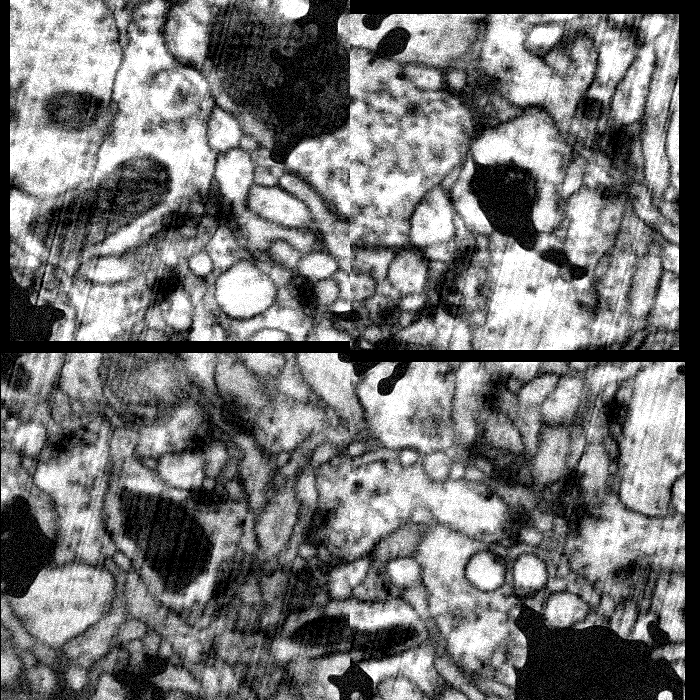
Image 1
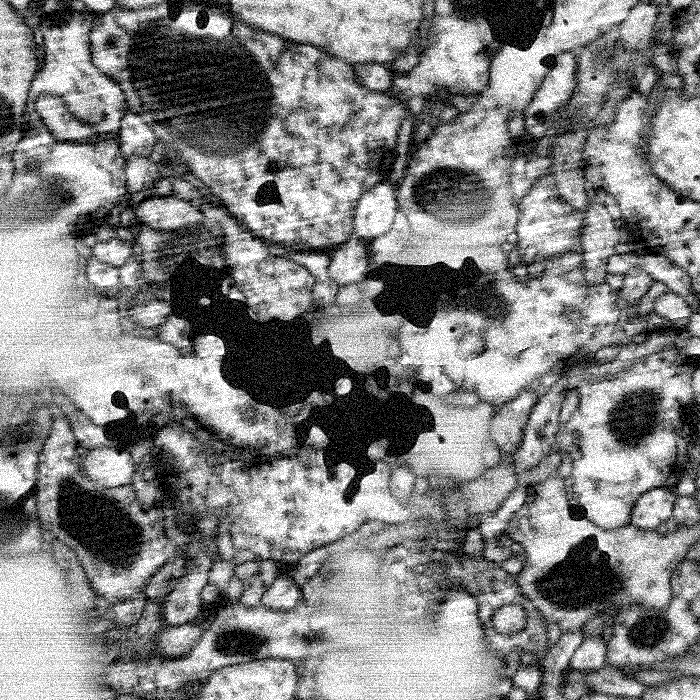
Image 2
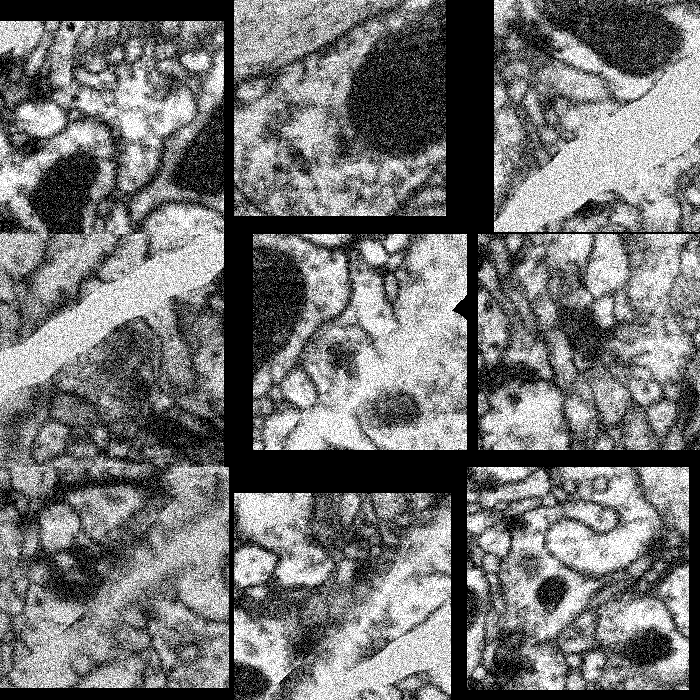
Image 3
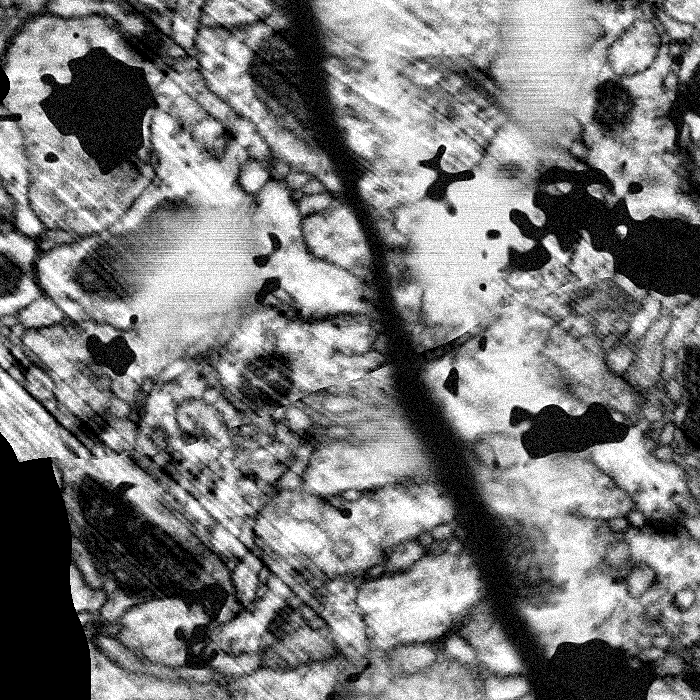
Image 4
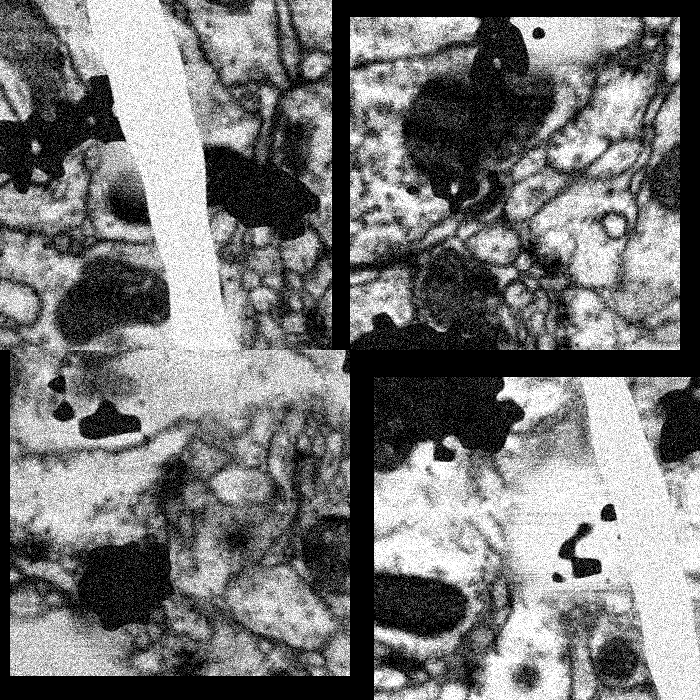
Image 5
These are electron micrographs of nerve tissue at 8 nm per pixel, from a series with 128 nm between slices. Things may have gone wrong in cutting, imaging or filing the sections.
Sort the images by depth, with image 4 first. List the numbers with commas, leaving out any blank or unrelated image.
4, 3, 1, 2, 5

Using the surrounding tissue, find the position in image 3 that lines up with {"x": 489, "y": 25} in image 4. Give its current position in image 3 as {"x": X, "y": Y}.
{"x": 661, "y": 512}

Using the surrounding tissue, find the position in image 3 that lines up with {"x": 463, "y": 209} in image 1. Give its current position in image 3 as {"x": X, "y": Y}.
{"x": 680, "y": 668}

